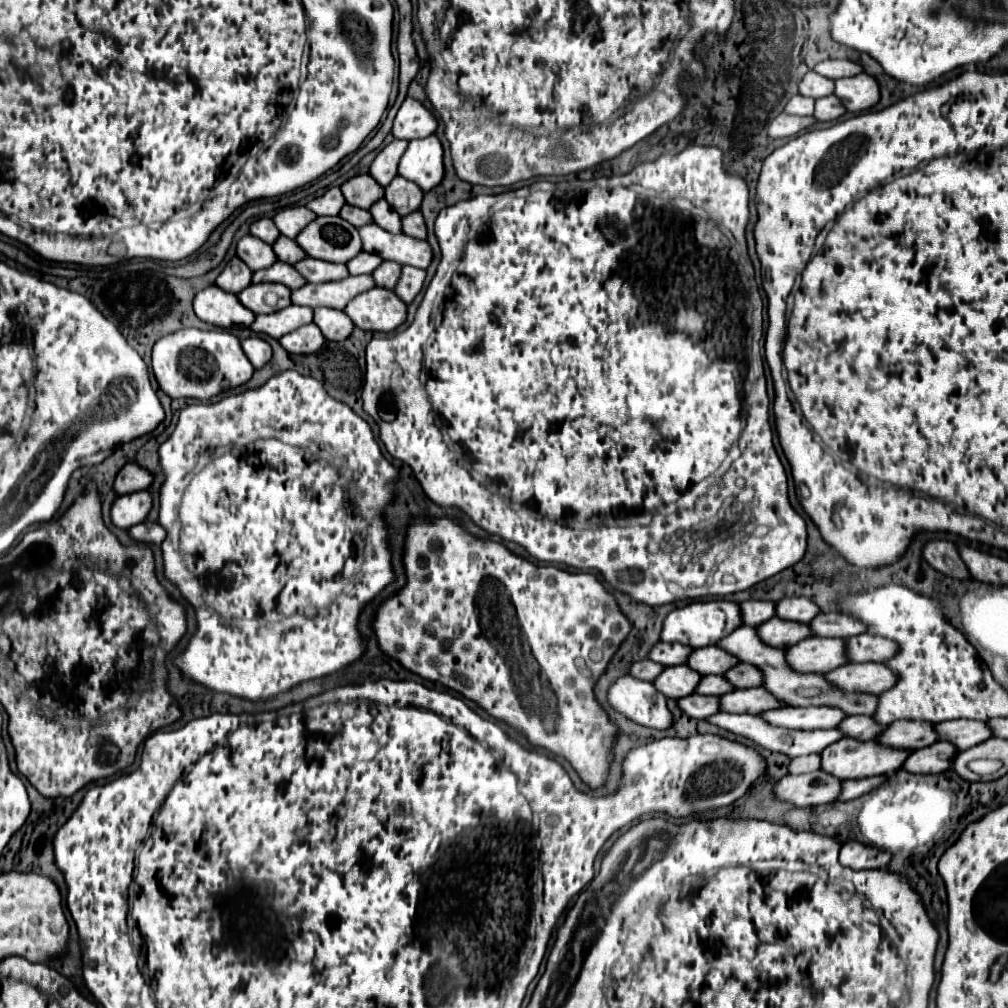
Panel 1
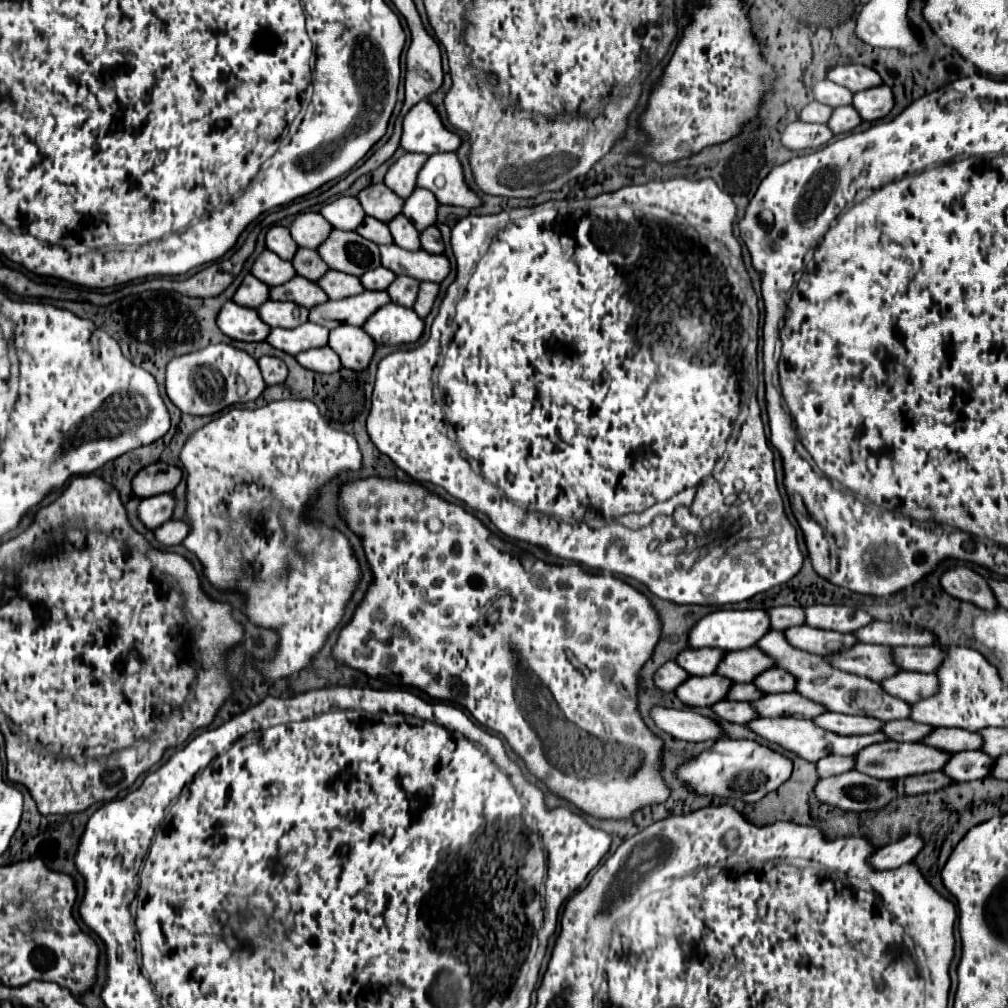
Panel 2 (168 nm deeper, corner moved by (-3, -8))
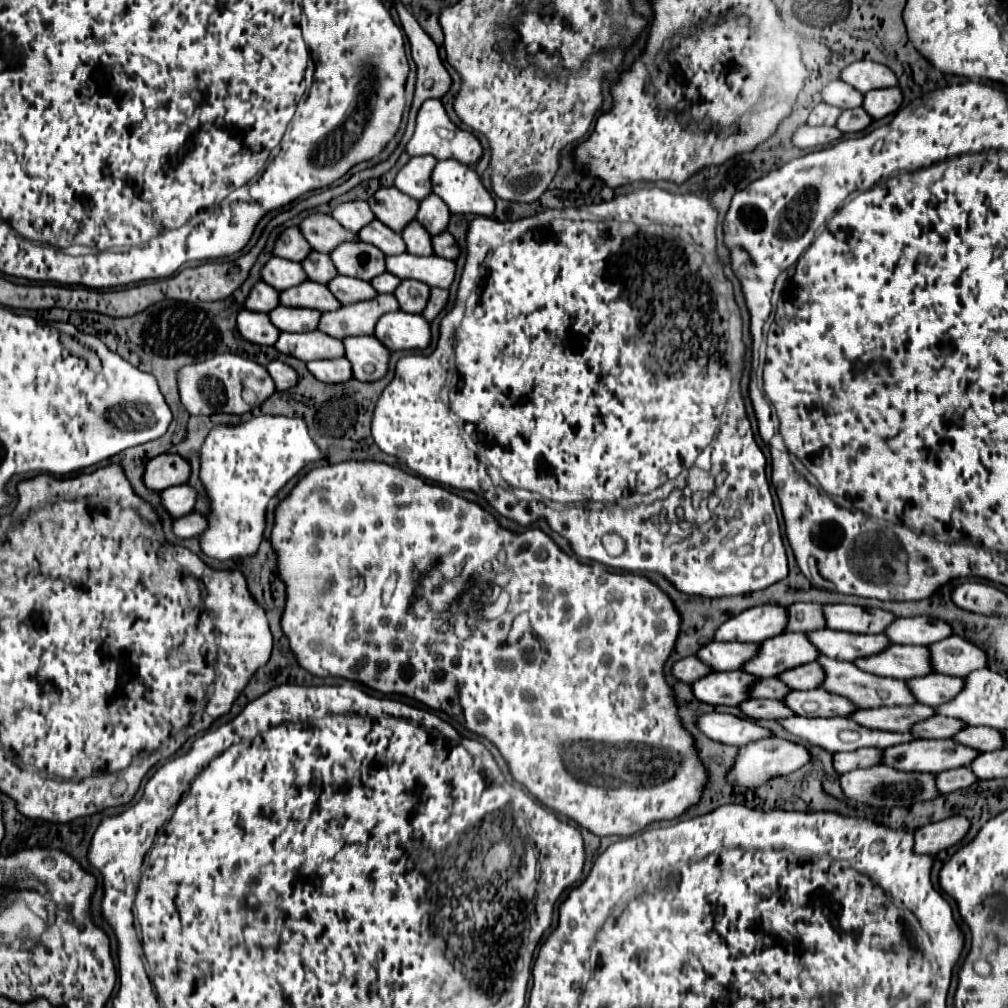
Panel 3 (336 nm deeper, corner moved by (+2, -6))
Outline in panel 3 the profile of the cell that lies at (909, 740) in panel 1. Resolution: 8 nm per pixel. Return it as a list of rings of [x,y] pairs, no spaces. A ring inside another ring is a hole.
[[[971,726],[961,730],[959,734],[953,736],[957,742],[971,746],[979,752],[993,752],[999,748],[1005,748],[1005,740],[1003,734],[995,728],[987,728],[987,726]]]

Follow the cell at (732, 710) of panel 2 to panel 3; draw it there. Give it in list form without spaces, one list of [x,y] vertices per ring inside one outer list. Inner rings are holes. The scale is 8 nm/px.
[[[751,698],[747,702],[741,704],[741,710],[753,718],[753,720],[781,720],[781,718],[789,718],[795,716],[795,712],[789,710],[789,706],[783,700],[759,700],[759,698]]]

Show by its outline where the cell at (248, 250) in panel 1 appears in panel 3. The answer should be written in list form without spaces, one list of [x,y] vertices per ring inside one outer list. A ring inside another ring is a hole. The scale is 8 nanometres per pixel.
[[[273,256],[263,268],[263,282],[267,282],[269,286],[273,286],[279,292],[299,286],[305,280],[309,280],[309,278],[303,272],[303,266],[299,262],[291,262],[291,260]]]

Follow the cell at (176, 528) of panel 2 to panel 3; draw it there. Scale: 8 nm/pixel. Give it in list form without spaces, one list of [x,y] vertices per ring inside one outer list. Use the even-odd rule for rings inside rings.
[[[191,512],[187,516],[181,516],[173,522],[173,532],[179,536],[179,538],[193,538],[193,536],[199,536],[203,534],[203,530],[207,530],[209,522],[203,514],[199,512]]]

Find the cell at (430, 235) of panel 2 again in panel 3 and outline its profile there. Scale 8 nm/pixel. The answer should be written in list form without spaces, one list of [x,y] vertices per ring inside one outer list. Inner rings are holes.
[[[449,232],[433,236],[433,248],[435,248],[437,256],[443,256],[447,260],[457,260],[461,254],[459,246],[455,246],[455,238]]]

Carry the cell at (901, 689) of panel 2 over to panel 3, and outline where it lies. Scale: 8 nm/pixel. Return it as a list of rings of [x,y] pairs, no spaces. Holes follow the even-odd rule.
[[[935,672],[923,678],[909,680],[909,686],[919,702],[929,706],[941,706],[945,702],[951,702],[955,694],[959,694],[965,688],[965,680]]]

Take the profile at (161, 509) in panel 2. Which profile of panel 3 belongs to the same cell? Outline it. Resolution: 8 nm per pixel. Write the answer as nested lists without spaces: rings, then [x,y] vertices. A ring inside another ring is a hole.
[[[181,484],[181,486],[171,486],[163,490],[161,498],[163,498],[165,512],[169,512],[175,518],[181,518],[193,512],[195,502],[197,502],[197,492],[189,484]]]

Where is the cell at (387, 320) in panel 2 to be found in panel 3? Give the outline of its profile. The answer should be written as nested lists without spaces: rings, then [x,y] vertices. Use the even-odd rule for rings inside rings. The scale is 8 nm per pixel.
[[[397,310],[377,322],[375,336],[389,350],[425,350],[431,344],[431,326],[419,314]]]

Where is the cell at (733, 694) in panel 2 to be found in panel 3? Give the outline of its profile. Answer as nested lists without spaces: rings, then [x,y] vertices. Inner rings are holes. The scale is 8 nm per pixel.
[[[761,678],[749,690],[751,698],[777,698],[777,700],[783,700],[789,692],[791,688],[787,688],[787,684],[781,682],[779,678]]]

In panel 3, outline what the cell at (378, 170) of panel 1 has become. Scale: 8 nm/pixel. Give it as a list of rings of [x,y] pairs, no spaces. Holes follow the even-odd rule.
[[[417,156],[411,158],[397,174],[395,178],[395,188],[399,188],[403,194],[421,200],[427,198],[433,188],[431,188],[431,170],[435,168],[437,160],[433,156]]]

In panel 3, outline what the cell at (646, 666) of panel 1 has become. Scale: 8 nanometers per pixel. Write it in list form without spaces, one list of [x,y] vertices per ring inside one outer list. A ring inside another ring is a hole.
[[[695,656],[683,658],[683,660],[675,662],[675,666],[673,666],[673,676],[687,682],[687,684],[693,684],[695,680],[699,680],[699,678],[703,678],[707,674],[711,674],[711,668],[705,662],[701,662],[699,658],[695,658]]]

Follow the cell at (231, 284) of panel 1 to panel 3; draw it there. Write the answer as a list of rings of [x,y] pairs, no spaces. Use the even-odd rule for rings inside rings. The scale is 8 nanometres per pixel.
[[[257,282],[245,302],[245,308],[253,312],[269,312],[275,306],[279,306],[279,292],[265,282]]]

